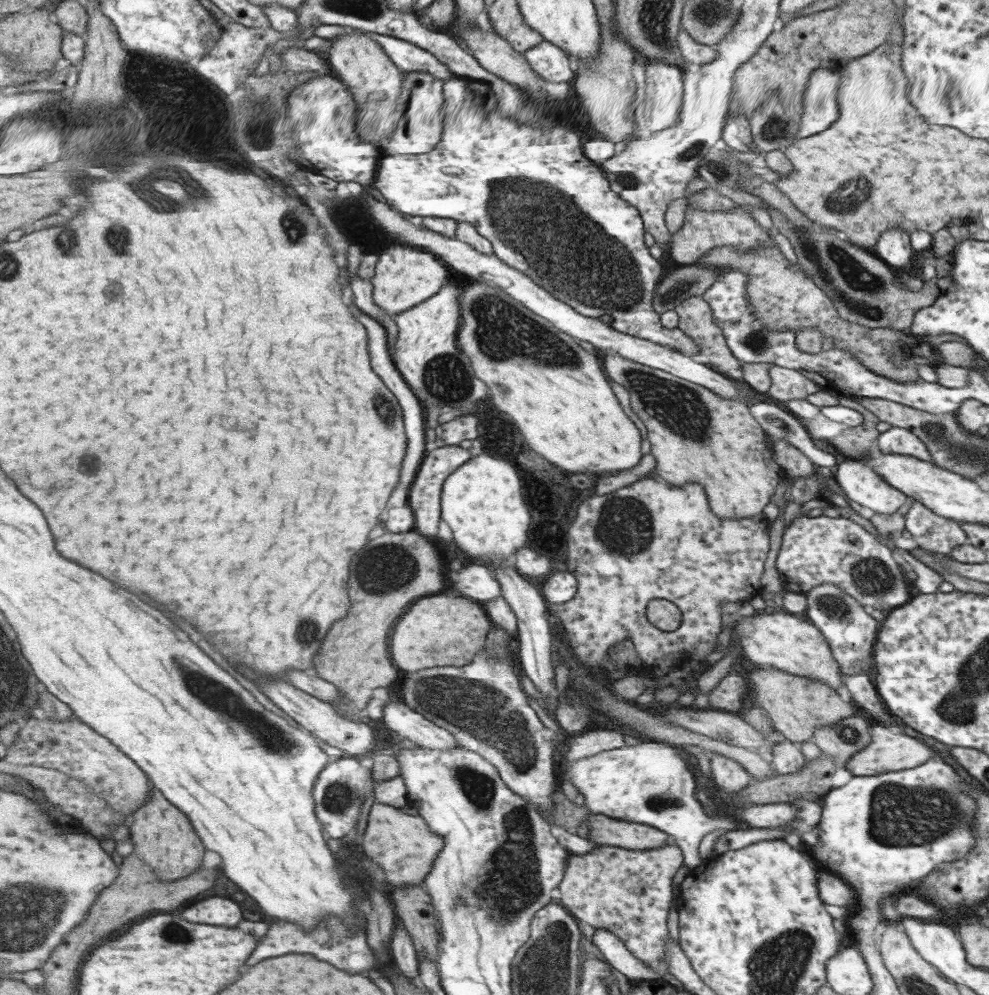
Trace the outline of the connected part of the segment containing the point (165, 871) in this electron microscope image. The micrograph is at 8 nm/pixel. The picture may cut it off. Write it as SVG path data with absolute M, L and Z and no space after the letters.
M153 786L151 798L135 814L132 815L130 827L130 838L134 845L133 855L141 862L145 860L155 870L161 880L179 880L185 876L191 876L205 858L205 846L197 832L193 830L193 824L181 810L172 804L171 800L165 798L161 790Z

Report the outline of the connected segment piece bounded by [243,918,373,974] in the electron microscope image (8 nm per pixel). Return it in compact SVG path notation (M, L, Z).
M329 918L329 920L321 922L319 928L315 932L311 932L311 934L303 932L301 926L295 926L295 924L281 924L279 928L273 926L269 930L269 934L263 938L263 944L259 944L257 952L253 952L253 956L249 958L249 962L243 968L243 972L247 972L249 966L255 966L255 964L259 964L265 958L283 956L283 954L291 954L291 952L315 954L319 960L331 962L333 966L337 966L337 968L341 968L345 972L353 972L353 974L367 972L367 970L373 968L373 954L371 954L371 950L365 944L365 934L363 932L355 932L353 936L349 936L347 928L343 926L343 922L339 918Z

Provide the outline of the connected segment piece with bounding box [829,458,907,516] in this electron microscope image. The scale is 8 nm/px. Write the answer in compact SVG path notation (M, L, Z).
M849 458L835 465L829 472L847 500L869 508L875 514L893 514L907 498L903 492L881 480L881 476L861 460Z

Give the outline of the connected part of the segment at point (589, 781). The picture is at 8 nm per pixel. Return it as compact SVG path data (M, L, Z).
M640 739L635 746L625 746L611 751L585 756L580 760L560 763L560 774L579 791L584 806L591 815L601 814L619 821L649 825L669 833L684 854L684 864L689 869L702 866L704 861L697 855L697 845L701 837L713 831L729 831L738 828L735 817L709 818L699 802L693 798L695 780L687 770L678 746Z

